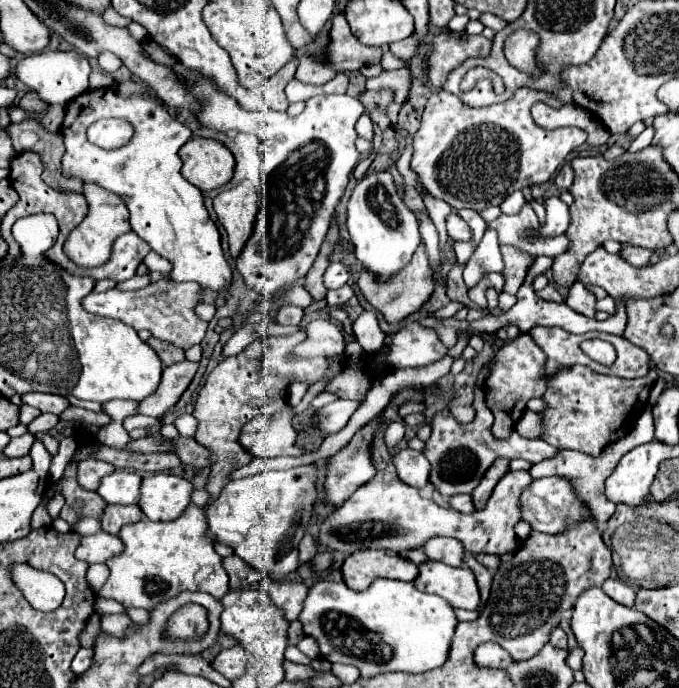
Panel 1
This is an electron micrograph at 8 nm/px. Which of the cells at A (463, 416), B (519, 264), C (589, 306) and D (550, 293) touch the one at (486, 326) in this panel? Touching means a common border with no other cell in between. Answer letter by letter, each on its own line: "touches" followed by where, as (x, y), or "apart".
A: apart
B: touches (525, 275)
C: touches (578, 312)
D: touches (548, 300)

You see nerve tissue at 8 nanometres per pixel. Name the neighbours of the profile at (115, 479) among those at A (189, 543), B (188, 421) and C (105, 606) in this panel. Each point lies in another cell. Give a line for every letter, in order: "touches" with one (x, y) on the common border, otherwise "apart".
A: apart
B: apart
C: apart

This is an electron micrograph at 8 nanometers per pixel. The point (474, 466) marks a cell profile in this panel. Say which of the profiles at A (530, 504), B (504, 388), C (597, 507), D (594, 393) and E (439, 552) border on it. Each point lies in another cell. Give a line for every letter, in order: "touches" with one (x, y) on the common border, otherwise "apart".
A: apart
B: touches (486, 403)
C: touches (546, 459)
D: touches (549, 443)
E: apart

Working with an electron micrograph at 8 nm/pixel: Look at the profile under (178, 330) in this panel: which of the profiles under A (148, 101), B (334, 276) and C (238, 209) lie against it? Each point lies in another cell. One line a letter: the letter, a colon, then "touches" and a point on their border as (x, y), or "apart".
A: touches (188, 281)
B: apart
C: apart

